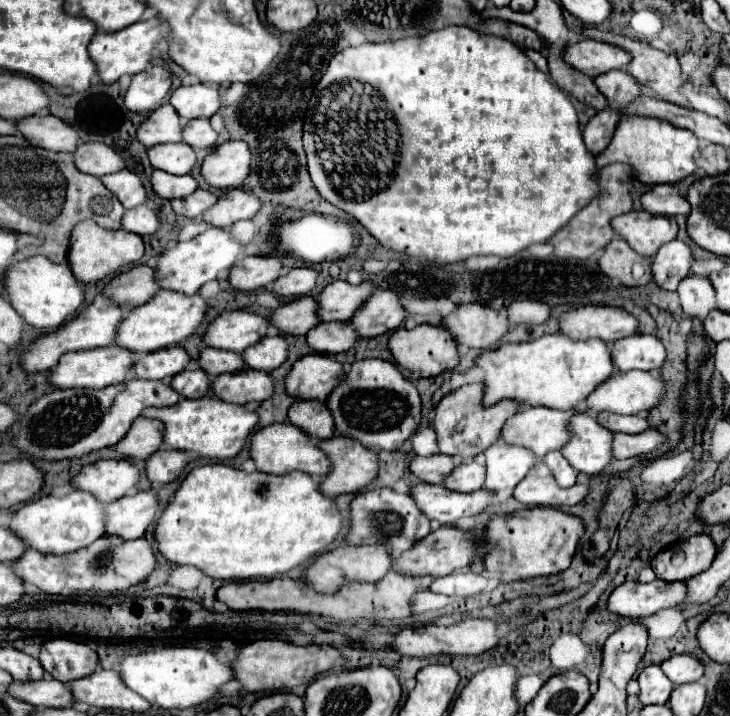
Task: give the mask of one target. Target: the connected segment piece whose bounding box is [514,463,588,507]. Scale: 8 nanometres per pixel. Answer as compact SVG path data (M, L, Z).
M536 465L524 481L520 481L514 489L514 499L528 507L564 507L564 505L576 505L588 495L588 487L574 485L568 489L560 489L550 475L548 467Z

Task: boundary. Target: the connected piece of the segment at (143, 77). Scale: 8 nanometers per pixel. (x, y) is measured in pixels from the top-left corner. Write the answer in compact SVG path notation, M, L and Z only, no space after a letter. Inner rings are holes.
M152 67L132 77L124 103L130 111L136 113L154 111L168 95L170 85L172 85L170 73L164 67Z

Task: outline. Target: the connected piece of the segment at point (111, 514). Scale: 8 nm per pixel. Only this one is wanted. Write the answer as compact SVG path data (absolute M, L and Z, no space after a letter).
M140 491L120 497L104 507L104 533L126 539L138 539L154 523L158 499L152 491Z

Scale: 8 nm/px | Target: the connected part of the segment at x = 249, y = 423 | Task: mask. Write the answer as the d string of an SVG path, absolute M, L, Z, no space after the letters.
M212 395L200 397L200 399L180 399L176 405L160 407L160 409L150 407L150 409L144 409L142 417L158 419L164 423L164 433L162 433L164 447L196 453L200 457L210 457L210 459L236 457L258 423L258 415L254 411L246 411L242 405L226 403Z

